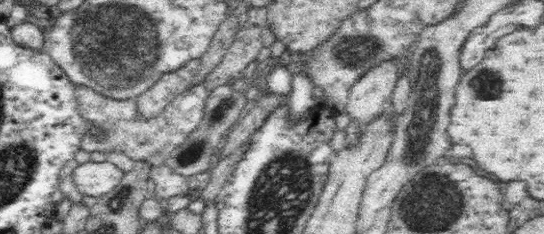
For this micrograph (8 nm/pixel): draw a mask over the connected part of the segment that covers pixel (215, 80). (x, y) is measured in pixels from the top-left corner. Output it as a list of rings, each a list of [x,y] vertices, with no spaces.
[[[256,26],[238,32],[232,46],[223,56],[220,64],[204,78],[204,86],[214,90],[229,80],[240,78],[240,72],[258,56],[262,43],[261,30]]]

